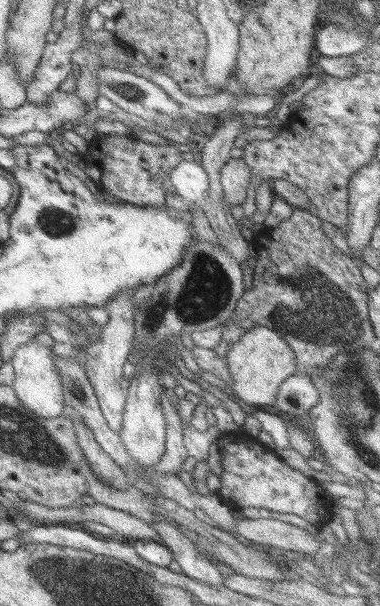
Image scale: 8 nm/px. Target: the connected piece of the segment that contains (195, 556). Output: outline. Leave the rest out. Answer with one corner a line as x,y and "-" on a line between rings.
153,521
150,525
160,537
160,543
171,552
173,561
178,563
184,577
214,588
226,585
221,579
222,577
217,567
212,565
208,559
204,559
194,549
194,543
190,539
186,539
175,528
175,525
170,525
165,521

